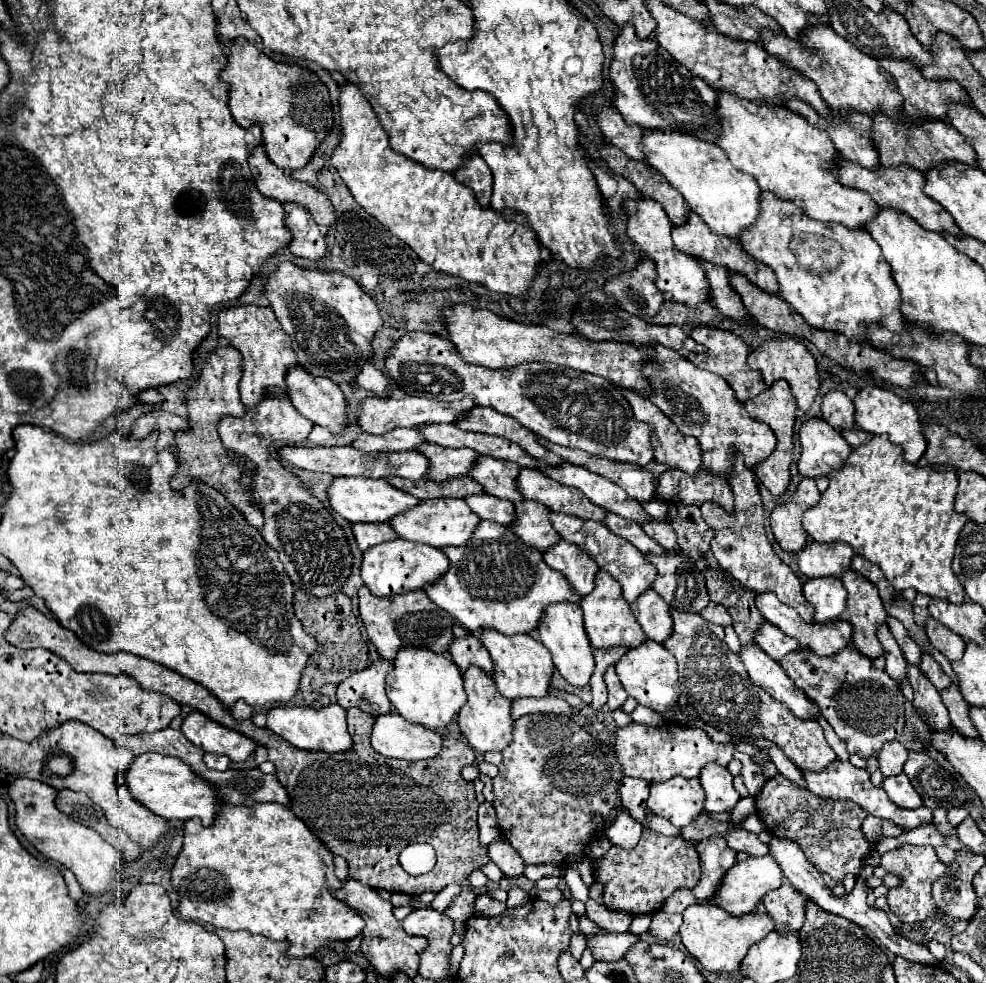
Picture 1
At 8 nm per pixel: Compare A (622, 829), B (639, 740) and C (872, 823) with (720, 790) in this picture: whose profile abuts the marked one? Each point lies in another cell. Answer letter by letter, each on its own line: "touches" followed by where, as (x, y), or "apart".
A: apart
B: touches (710, 763)
C: apart

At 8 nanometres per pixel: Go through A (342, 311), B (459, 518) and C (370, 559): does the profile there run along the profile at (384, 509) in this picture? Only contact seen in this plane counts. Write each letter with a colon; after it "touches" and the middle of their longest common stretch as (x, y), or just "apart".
A: apart
B: touches (405, 511)
C: apart

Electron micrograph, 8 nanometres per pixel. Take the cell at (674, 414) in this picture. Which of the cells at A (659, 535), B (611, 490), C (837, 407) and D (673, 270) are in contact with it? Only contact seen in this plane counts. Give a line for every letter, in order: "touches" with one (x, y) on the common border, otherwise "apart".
A: apart
B: apart
C: apart
D: apart

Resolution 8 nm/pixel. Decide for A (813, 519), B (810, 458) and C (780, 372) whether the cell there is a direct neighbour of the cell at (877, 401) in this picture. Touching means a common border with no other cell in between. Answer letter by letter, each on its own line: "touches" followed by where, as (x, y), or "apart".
A: touches (896, 444)
B: apart
C: apart

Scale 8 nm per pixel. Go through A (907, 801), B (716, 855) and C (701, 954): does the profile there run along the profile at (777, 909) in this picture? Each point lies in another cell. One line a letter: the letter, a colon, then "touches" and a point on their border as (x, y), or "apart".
A: apart
B: apart
C: touches (771, 920)

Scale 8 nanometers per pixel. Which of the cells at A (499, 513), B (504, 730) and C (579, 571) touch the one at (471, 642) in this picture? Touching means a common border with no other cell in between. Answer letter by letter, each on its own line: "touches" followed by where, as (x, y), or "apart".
A: apart
B: touches (479, 668)
C: apart

